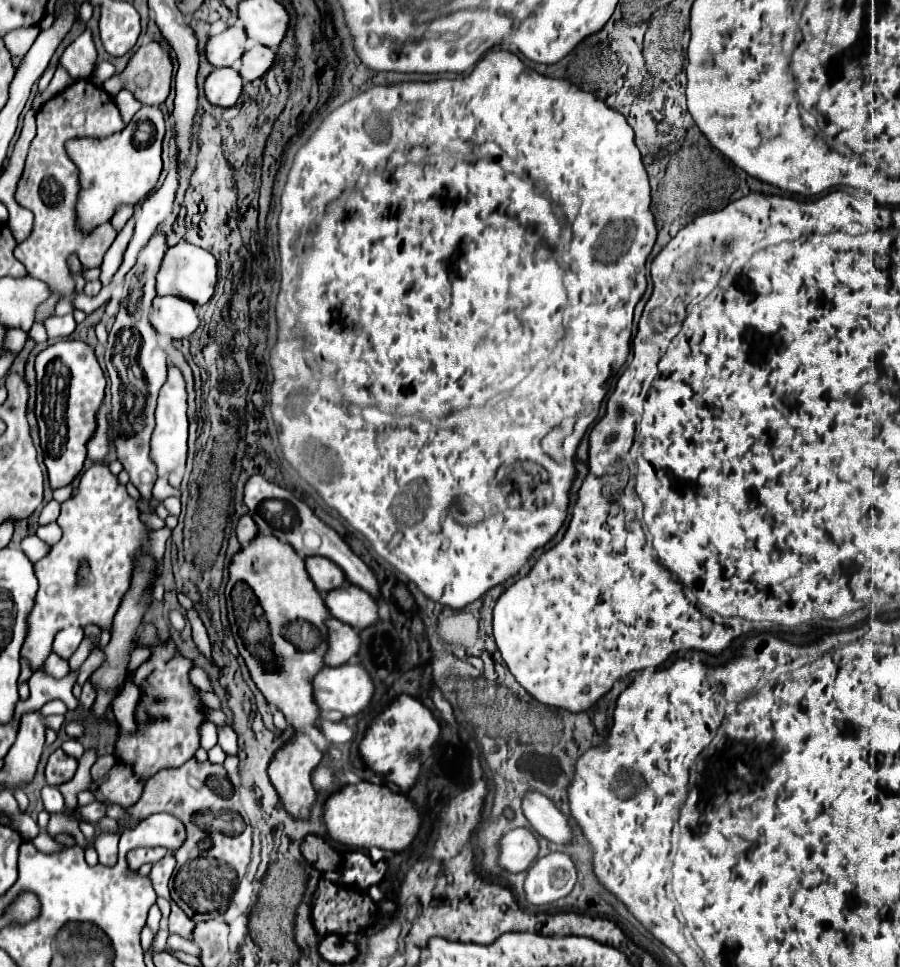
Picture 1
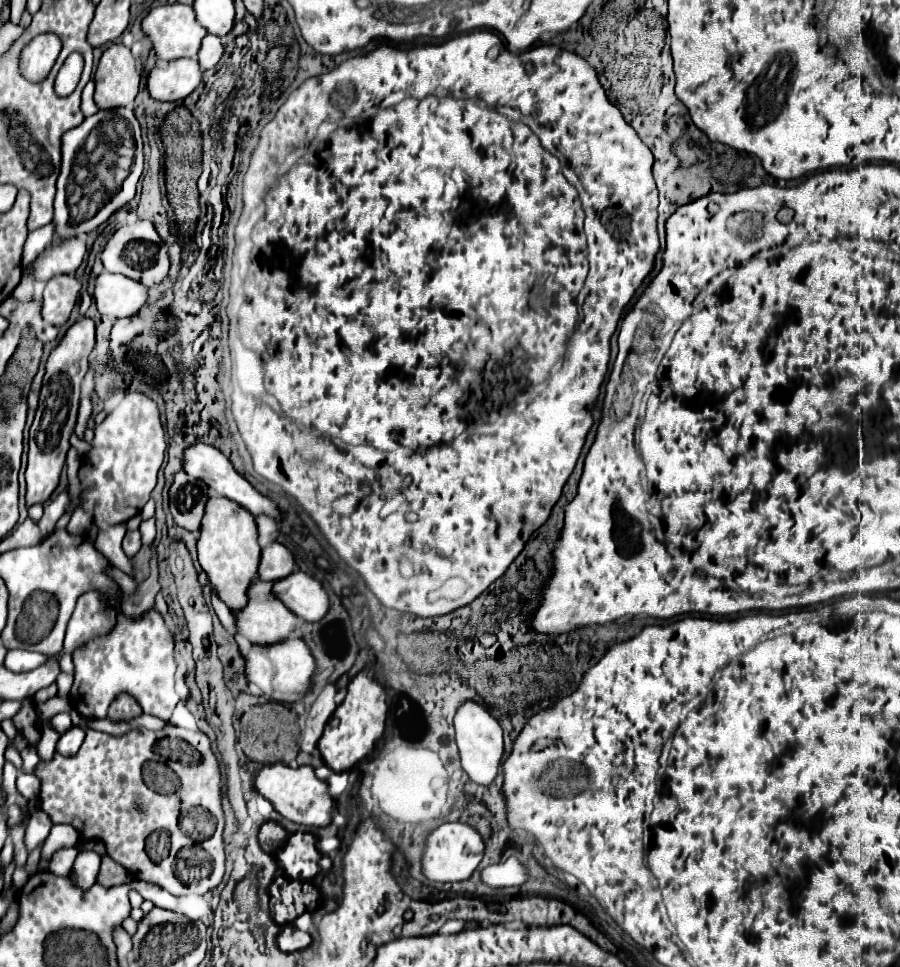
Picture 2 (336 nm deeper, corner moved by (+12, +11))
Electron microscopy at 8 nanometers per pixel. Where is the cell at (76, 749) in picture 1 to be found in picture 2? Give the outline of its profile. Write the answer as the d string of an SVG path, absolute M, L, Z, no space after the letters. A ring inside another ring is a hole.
M58 674L56 684L58 684L58 698L68 698L68 692L70 692L70 688L72 688L72 676L68 676L68 674Z

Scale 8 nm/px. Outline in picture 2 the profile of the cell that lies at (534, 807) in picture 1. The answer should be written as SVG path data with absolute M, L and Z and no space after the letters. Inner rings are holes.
M466 702L458 708L456 718L454 718L454 726L456 726L456 744L460 750L460 760L462 760L464 772L470 776L472 782L482 784L482 786L490 786L500 772L500 764L502 764L502 756L504 756L504 742L502 742L500 724L480 704Z

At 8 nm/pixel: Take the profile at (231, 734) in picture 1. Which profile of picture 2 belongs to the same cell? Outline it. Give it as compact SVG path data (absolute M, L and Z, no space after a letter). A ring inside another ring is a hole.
M150 610L142 620L128 620L124 614L120 614L120 622L112 634L92 640L74 652L72 658L76 674L70 692L72 706L84 718L106 718L108 706L114 702L114 698L120 694L130 694L138 700L144 714L170 720L178 696L174 688L176 664L172 650L174 646L170 642L170 632L164 618L156 610Z

